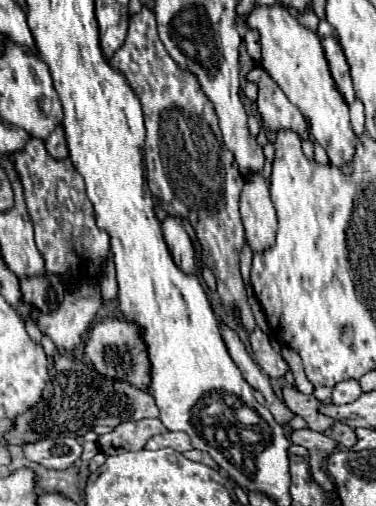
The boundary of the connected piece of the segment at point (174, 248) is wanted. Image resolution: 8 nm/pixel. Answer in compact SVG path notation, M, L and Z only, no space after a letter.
M168 217L162 221L162 231L168 243L168 249L172 251L172 259L180 267L180 271L188 271L188 275L196 275L198 267L196 267L194 247L184 227L174 217Z

